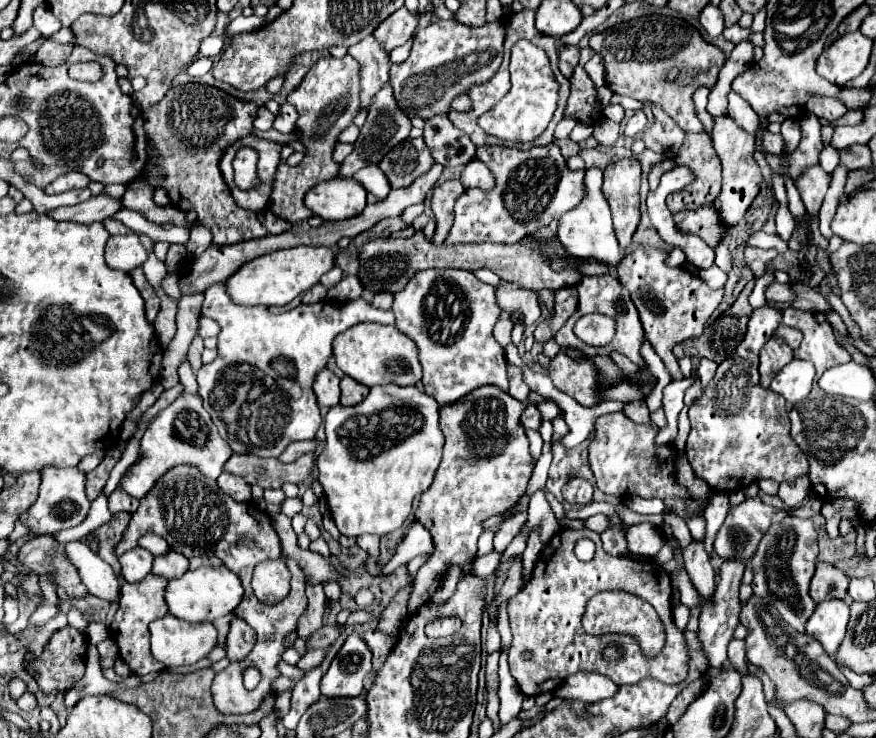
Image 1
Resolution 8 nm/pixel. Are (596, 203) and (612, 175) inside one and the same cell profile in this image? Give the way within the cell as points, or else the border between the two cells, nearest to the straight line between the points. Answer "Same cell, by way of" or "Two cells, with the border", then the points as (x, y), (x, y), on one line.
Two cells, with the border (603, 171), (604, 182), (602, 184), (602, 192), (608, 201), (612, 213), (612, 224), (618, 237), (620, 248), (625, 251)

